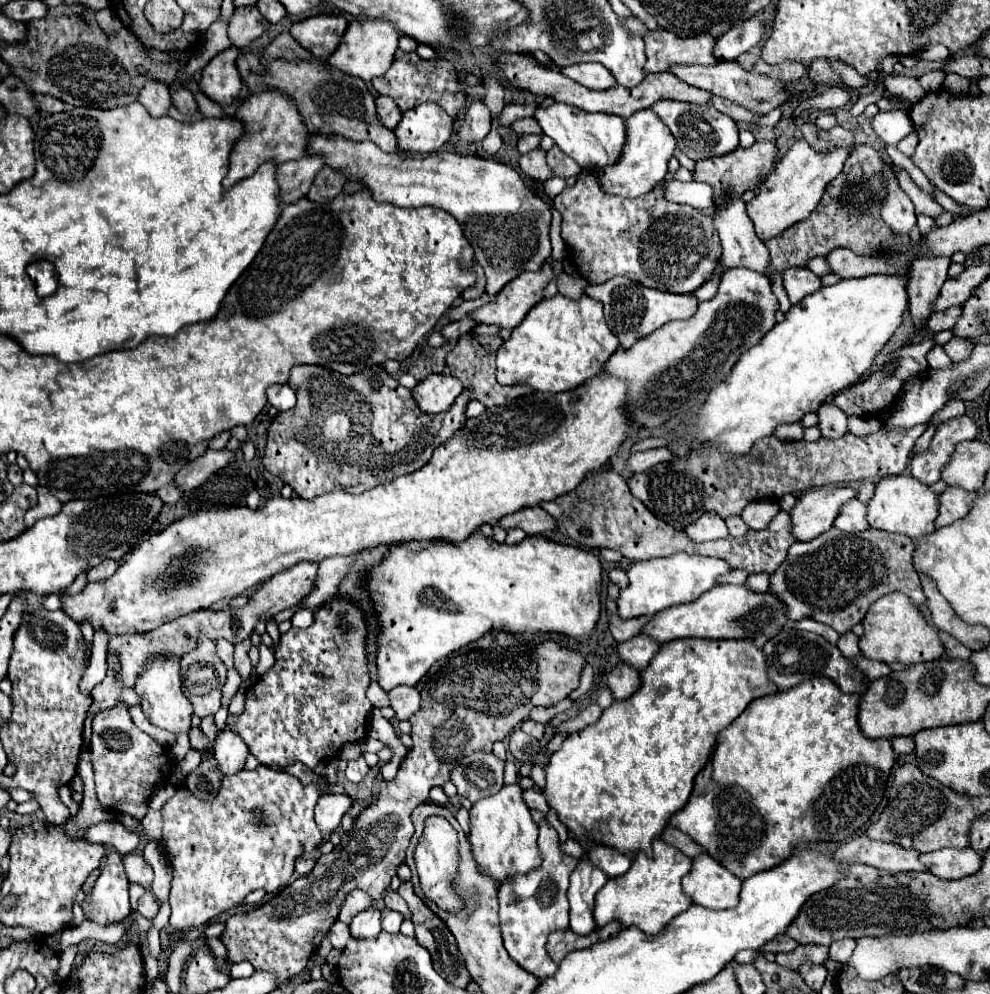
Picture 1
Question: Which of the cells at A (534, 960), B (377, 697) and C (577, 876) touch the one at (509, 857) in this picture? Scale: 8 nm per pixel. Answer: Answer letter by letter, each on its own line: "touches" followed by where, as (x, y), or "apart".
A: touches (533, 869)
B: apart
C: apart

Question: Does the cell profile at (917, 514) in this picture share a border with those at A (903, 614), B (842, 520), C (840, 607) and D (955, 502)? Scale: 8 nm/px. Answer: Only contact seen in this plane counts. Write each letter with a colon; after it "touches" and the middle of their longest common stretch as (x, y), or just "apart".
A: apart
B: touches (866, 516)
C: touches (893, 532)
D: touches (937, 511)

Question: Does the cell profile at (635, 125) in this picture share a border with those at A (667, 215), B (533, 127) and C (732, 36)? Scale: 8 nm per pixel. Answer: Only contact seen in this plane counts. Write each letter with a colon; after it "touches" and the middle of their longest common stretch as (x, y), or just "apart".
A: touches (619, 195)
B: apart
C: apart

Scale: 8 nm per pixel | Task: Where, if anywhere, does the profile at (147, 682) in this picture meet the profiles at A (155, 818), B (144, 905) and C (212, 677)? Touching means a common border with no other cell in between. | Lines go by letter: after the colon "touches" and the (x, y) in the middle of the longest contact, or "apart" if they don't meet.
A: apart
B: apart
C: touches (182, 687)

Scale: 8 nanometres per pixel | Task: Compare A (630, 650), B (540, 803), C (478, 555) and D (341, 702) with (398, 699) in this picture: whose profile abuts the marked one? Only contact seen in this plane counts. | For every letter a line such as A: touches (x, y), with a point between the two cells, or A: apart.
A: apart
B: apart
C: touches (401, 684)
D: apart

